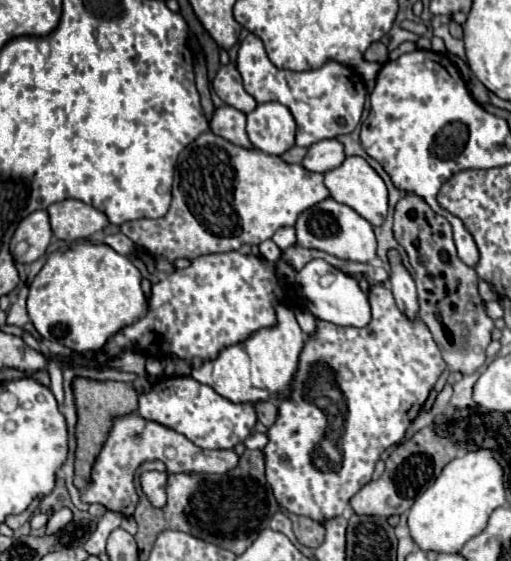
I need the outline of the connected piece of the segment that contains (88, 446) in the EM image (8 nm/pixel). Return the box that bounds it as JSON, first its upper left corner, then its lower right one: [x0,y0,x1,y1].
[73,377,137,489]

